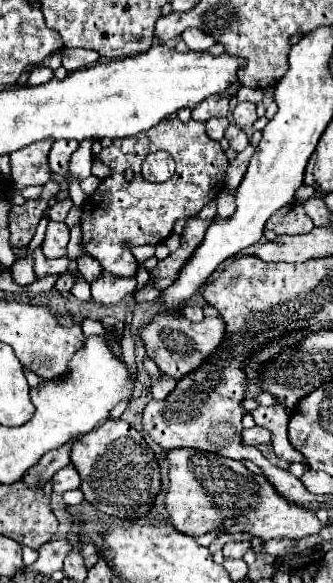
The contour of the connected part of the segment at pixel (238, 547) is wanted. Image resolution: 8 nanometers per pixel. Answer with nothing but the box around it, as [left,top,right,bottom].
[222,542,250,558]

